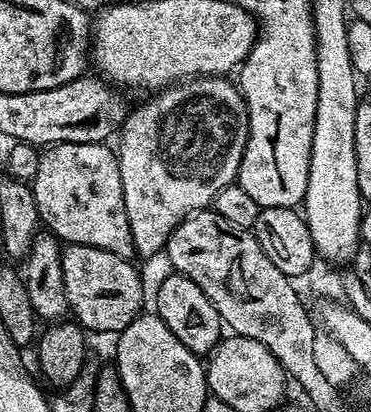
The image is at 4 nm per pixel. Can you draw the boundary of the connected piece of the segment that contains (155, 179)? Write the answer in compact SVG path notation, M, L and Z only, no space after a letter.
M202 76L184 82L174 83L165 89L165 136L145 136L145 105L138 103L126 115L119 129L121 145L116 145L117 165L123 178L123 200L127 210L127 222L131 226L131 238L136 255L153 256L164 253L169 235L186 216L208 209L219 195L219 182L231 178L217 174L217 152L223 144L231 144L233 154L245 152L241 142L249 137L249 111L241 97L241 89L229 78Z

